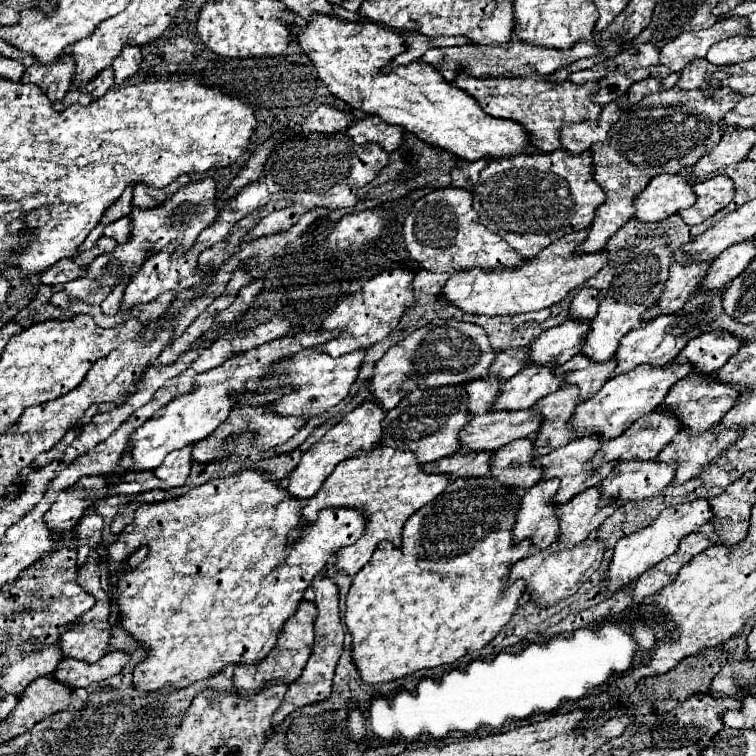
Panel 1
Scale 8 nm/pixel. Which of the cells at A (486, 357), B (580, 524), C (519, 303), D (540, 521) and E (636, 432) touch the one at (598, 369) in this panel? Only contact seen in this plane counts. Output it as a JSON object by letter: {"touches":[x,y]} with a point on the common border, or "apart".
{"A":"apart","B":"apart","C":"apart","D":"apart","E":"apart"}

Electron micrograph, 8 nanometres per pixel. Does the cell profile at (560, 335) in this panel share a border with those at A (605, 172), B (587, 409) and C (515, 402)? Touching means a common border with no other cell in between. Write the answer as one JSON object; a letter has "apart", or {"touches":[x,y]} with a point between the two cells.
{"A":"apart","B":"apart","C":{"touches":[542,364]}}

